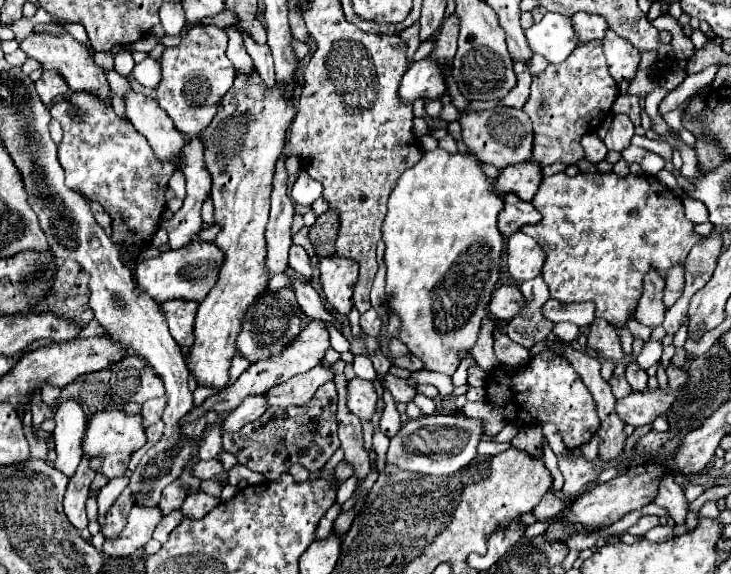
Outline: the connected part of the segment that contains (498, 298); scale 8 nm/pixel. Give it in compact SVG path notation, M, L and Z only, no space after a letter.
M498 286L492 294L488 308L494 314L494 318L508 322L518 312L522 312L526 306L528 306L528 302L516 286Z

